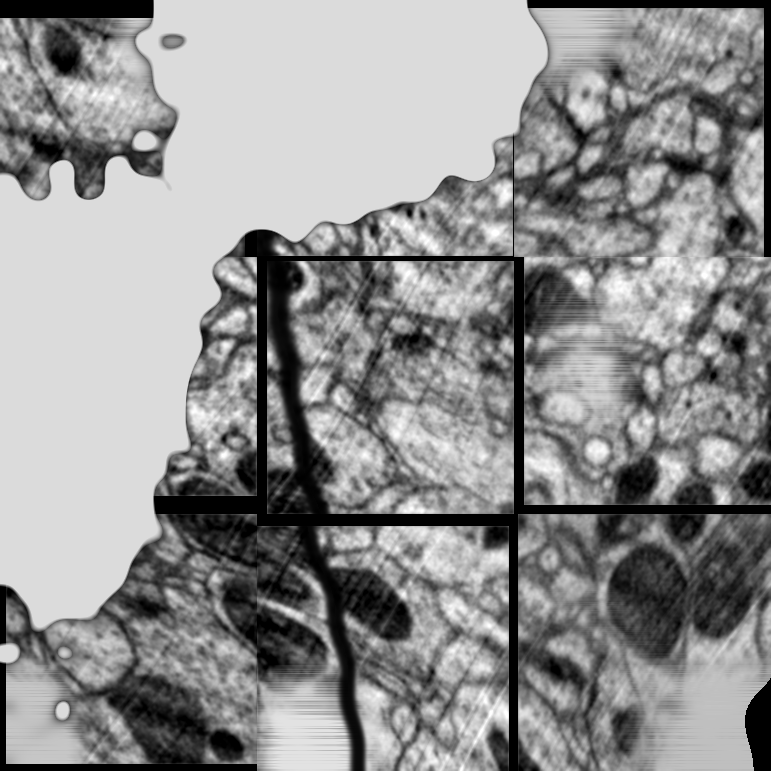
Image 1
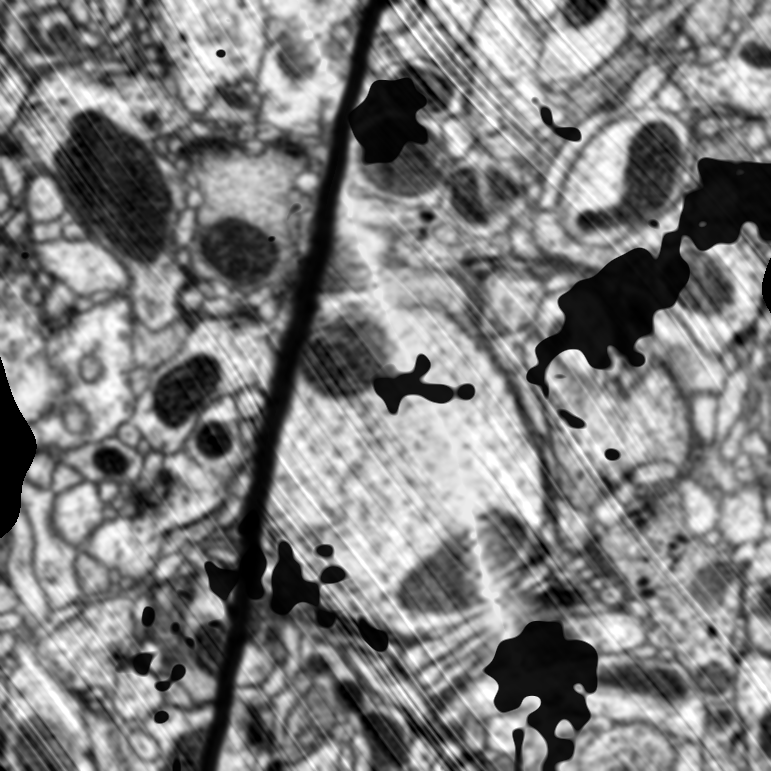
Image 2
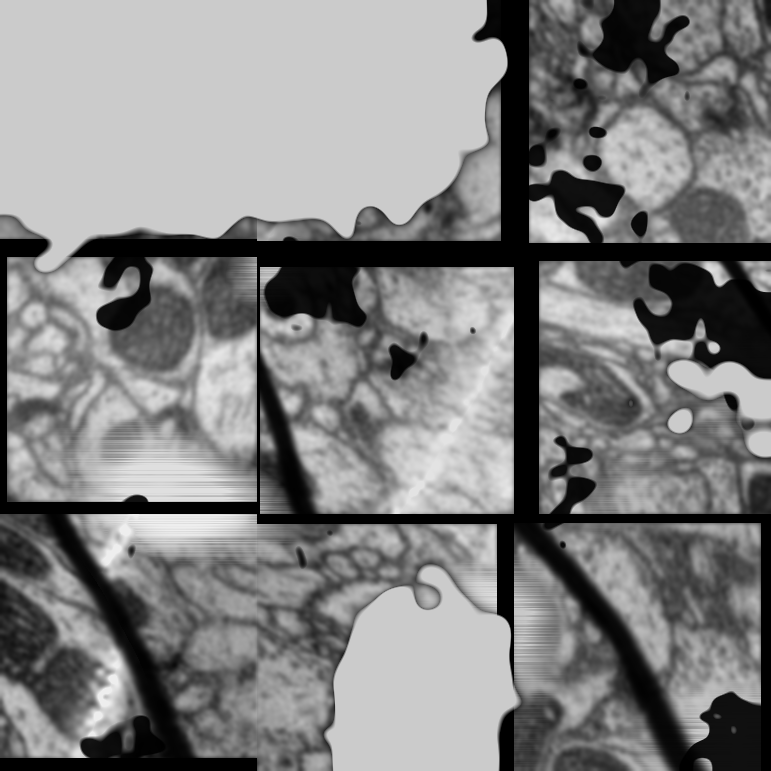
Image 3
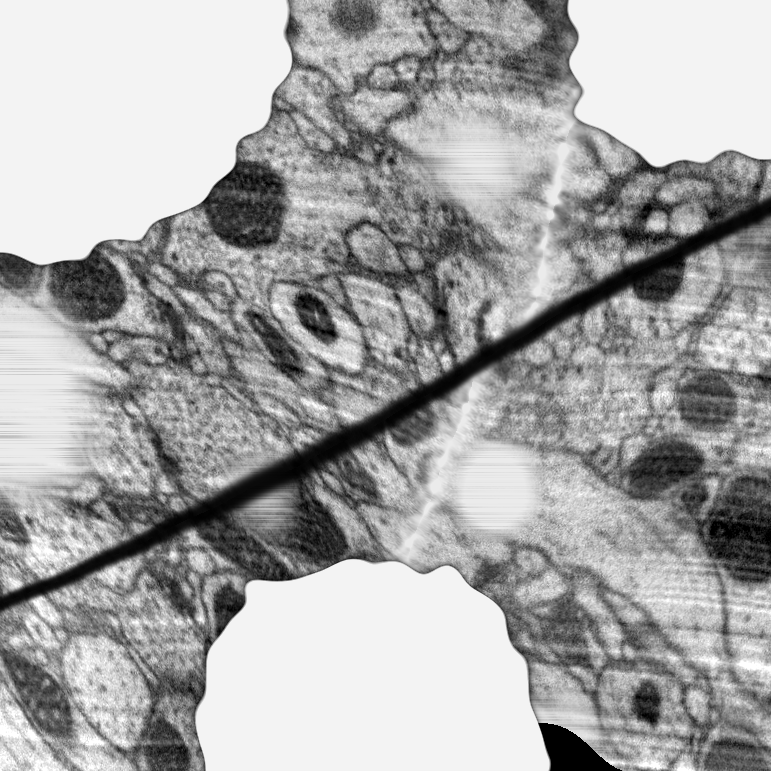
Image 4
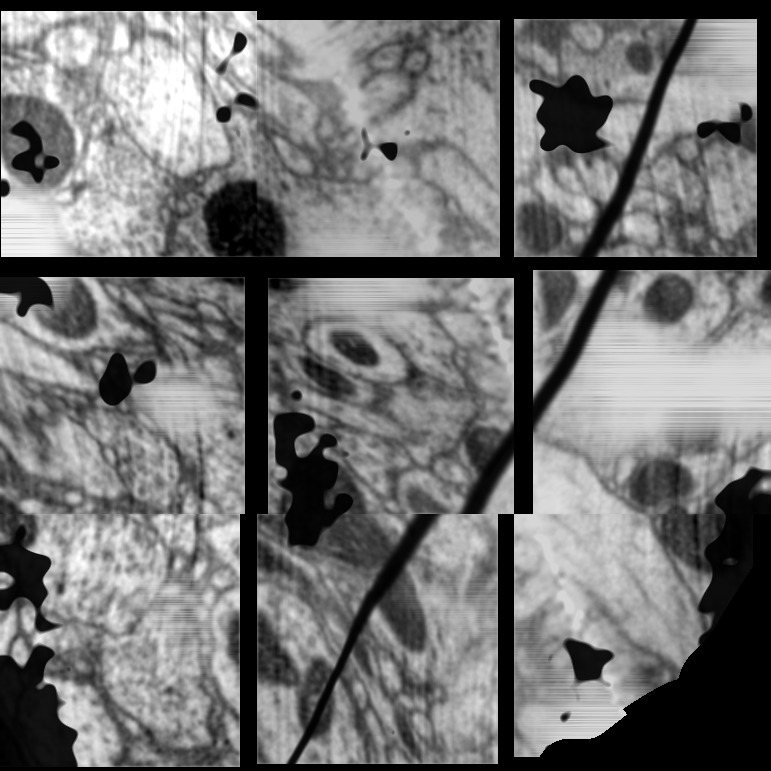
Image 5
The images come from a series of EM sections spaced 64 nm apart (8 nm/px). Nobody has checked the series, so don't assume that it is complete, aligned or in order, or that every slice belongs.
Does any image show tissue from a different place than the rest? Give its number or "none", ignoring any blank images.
2

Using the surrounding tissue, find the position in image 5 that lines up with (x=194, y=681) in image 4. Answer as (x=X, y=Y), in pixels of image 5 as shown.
(x=178, y=704)

